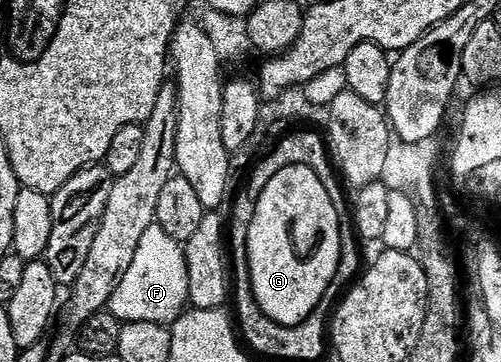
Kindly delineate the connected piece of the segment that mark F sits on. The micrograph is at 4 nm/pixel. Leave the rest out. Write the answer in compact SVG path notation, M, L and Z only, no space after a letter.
M154 223L139 240L135 257L132 258L124 277L117 283L107 309L122 324L147 323L170 326L186 310L188 300L184 248L180 242L169 237L157 223Z

